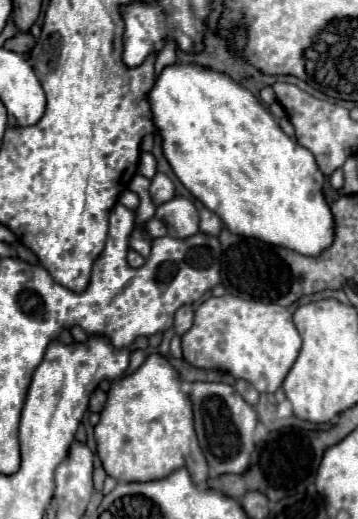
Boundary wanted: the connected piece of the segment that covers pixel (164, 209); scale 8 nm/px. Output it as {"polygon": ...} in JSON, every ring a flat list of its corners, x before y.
{"polygon":[[175,196,173,200,157,206,155,216,167,226,169,234,175,238,189,238,199,232,199,214,191,200]]}

